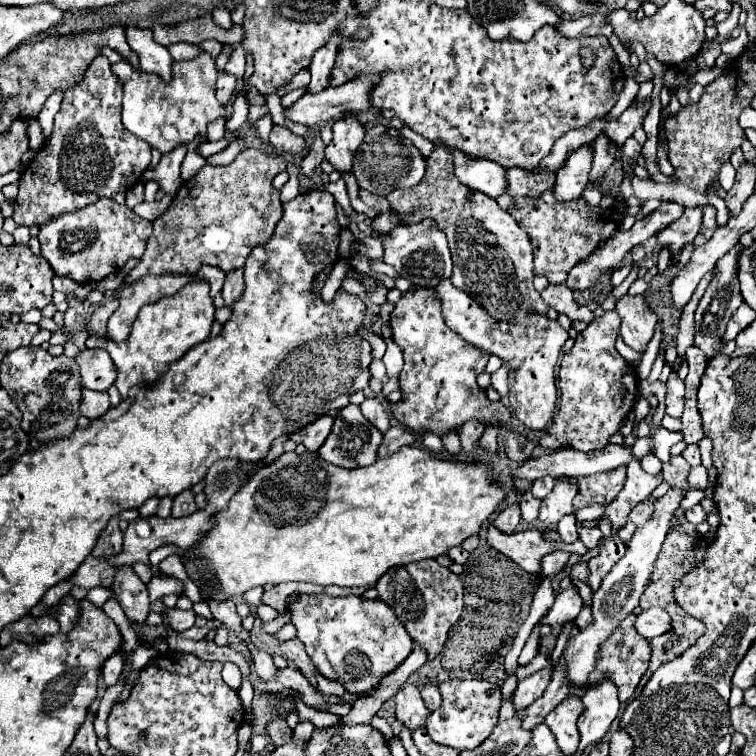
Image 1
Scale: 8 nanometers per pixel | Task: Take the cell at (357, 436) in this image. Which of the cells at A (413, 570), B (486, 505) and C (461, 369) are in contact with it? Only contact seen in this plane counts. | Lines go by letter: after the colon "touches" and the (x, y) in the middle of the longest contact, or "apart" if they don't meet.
A: apart
B: touches (343, 467)
C: apart

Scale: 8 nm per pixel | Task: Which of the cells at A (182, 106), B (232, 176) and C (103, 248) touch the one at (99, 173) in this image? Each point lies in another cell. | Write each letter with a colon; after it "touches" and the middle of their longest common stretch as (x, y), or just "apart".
A: touches (121, 109)
B: apart
C: touches (75, 209)

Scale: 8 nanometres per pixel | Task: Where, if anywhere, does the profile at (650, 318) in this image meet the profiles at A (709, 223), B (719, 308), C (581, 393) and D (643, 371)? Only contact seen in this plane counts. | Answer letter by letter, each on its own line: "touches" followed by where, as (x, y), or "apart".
A: apart
B: apart
C: touches (620, 320)
D: touches (652, 337)

